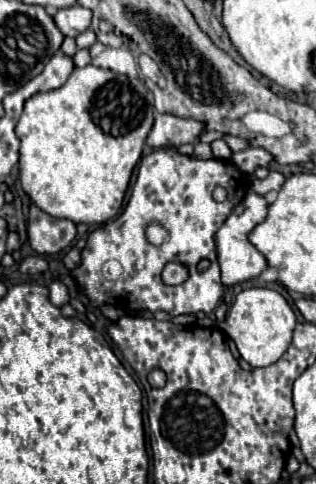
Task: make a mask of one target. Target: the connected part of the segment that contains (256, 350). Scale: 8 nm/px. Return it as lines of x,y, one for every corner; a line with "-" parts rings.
248,288
236,296
226,320
220,328
236,342
240,356
252,366
262,368
274,364
290,346
292,332
296,326
296,314
290,308
288,300
270,288

